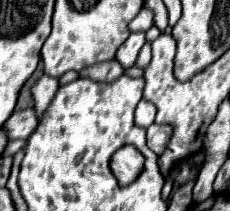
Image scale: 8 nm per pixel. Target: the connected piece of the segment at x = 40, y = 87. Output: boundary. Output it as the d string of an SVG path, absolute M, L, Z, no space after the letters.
M43 73L37 79L37 83L31 87L31 91L33 91L33 99L35 99L35 111L39 111L39 121L41 121L47 107L51 105L51 99L59 91L59 79Z

